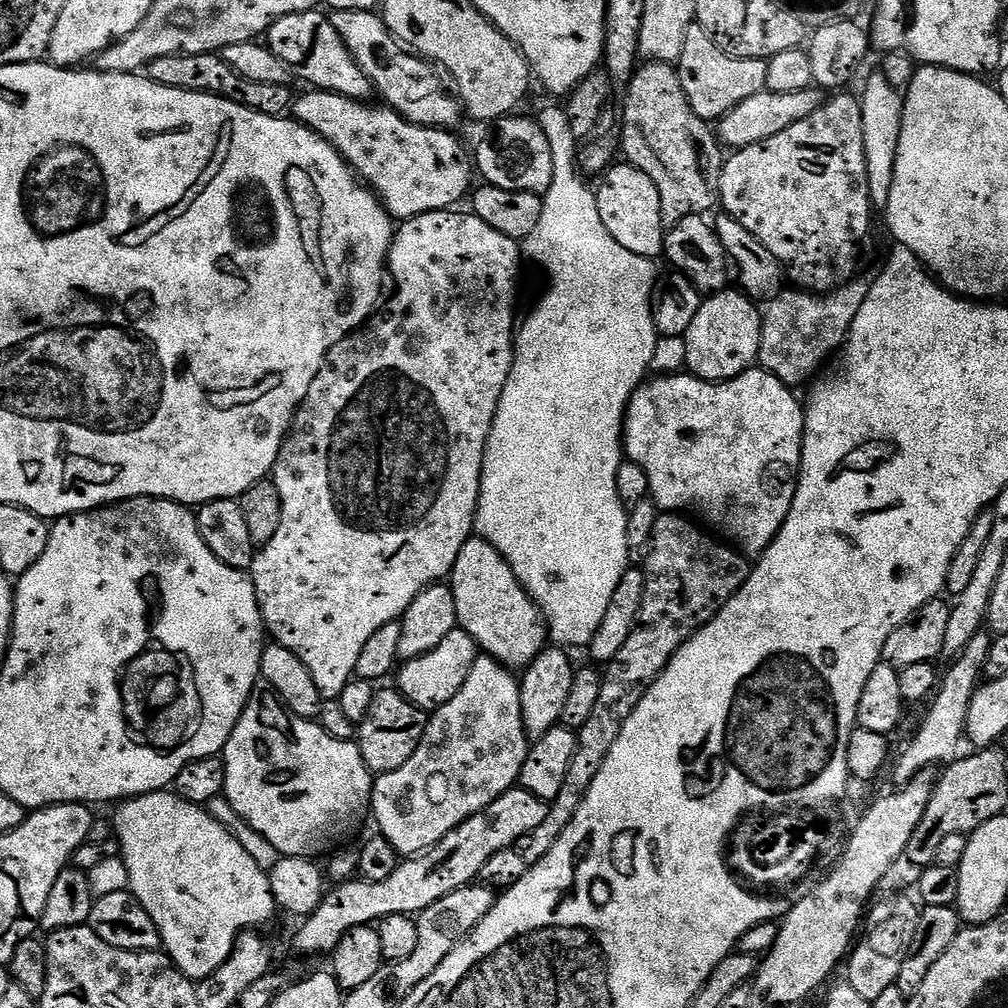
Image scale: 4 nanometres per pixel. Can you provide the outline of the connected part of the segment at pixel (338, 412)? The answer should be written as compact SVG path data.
M460 210L418 214L414 218L403 221L395 229L392 249L388 252L387 271L391 275L392 272L396 275L396 293L392 297L390 297L391 295L387 297L383 307L373 315L372 319L363 328L357 328L351 336L346 337L342 342L338 342L338 346L334 346L334 350L330 350L330 354L324 360L322 370L318 370L318 378L314 378L306 398L300 403L300 408L296 411L296 417L292 419L291 429L288 435L284 437L284 445L280 448L276 464L272 467L270 473L272 483L278 486L278 494L282 494L282 526L278 526L278 534L274 534L274 538L270 538L270 542L265 548L257 551L256 561L253 562L250 569L252 585L260 603L260 615L264 617L264 627L270 633L271 639L275 643L286 646L286 650L298 654L298 658L302 658L306 670L310 670L310 678L314 678L314 682L318 685L318 690L324 695L325 700L337 699L340 691L353 680L356 675L358 658L362 654L362 646L366 646L366 641L377 630L382 630L382 626L387 624L397 623L400 617L403 616L404 611L412 605L414 598L418 598L418 594L422 594L422 590L426 590L431 584L441 583L445 578L451 577L452 567L458 558L458 550L462 550L462 546L466 546L466 542L473 539L474 536L476 503L480 497L480 479L484 469L484 445L488 442L488 435L498 410L498 402L502 398L502 390L506 390L506 382L511 372L514 347L514 326L512 328L512 323L516 320L516 287L520 284L522 248L517 241L506 238L506 234L498 234L498 230L494 230L494 226L486 226L486 222L482 222L482 218L478 218L471 211L456 211Z

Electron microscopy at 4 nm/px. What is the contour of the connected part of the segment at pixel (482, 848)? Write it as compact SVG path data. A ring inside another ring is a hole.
M519 786L502 794L486 810L474 814L462 826L450 830L442 842L438 842L419 856L401 859L394 874L381 880L353 878L337 883L323 893L320 905L303 917L300 929L292 940L292 948L300 956L331 954L338 942L350 930L375 925L390 914L419 914L426 906L434 906L446 894L454 894L462 886L473 883L479 877L482 866L498 854L528 836L546 818L549 801L540 800Z

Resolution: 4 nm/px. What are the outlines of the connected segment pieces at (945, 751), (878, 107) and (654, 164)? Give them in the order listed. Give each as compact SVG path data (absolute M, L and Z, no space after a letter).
M981 630L974 638L970 638L968 645L953 659L956 661L953 662L952 669L945 676L943 673L938 682L938 689L931 699L932 706L925 714L920 729L909 738L908 745L901 750L897 760L895 757L891 765L893 785L906 785L920 772L935 769L935 764L953 764L961 755L960 743L965 743L966 740L970 702L982 683L982 673L992 649L992 641L993 637L987 631Z
M883 74L872 76L864 84L864 96L859 97L862 110L862 146L866 150L866 178L868 189L872 195L873 205L884 210L888 206L890 186L894 186L894 162L898 158L898 138L902 134L902 114L904 113L904 98L901 89L890 86Z
M644 62L632 74L626 85L628 97L624 100L624 129L620 132L619 147L623 159L633 164L654 186L658 186L658 198L662 206L662 222L665 229L672 228L682 218L704 216L712 207L717 207L720 199L720 175L726 159L717 133L710 129L709 121L698 118L682 90L680 73L673 65L659 62Z

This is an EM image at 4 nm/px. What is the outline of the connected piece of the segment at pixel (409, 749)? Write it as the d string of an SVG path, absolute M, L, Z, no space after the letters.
M381 687L366 718L358 725L360 753L370 771L379 774L406 766L422 742L422 734L426 734L428 718L429 713L410 703L395 687Z

